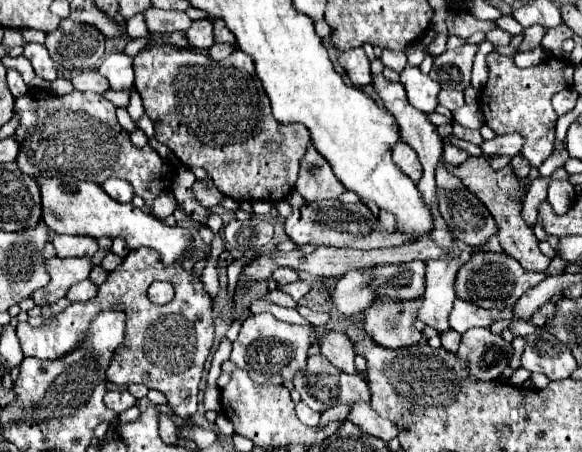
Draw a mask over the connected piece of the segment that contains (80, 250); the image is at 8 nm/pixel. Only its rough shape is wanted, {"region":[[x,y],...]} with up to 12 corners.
{"region":[[60,236],[52,244],[60,258],[94,256],[92,236]]}

